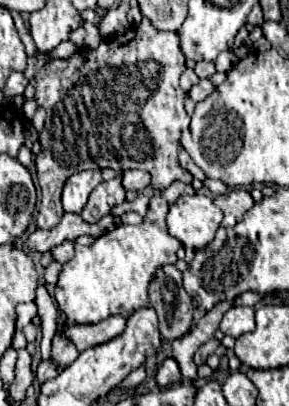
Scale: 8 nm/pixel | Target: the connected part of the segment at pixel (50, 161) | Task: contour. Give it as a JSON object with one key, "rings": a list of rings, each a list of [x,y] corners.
{"rings":[[[148,19],[140,25],[130,27],[126,33],[110,39],[102,39],[96,49],[80,49],[70,59],[52,59],[36,75],[36,101],[38,107],[46,111],[44,129],[38,135],[40,155],[36,155],[36,175],[40,181],[42,197],[38,207],[36,225],[38,229],[52,229],[60,223],[64,211],[60,203],[60,193],[64,181],[84,169],[110,167],[116,173],[128,169],[142,169],[152,175],[154,189],[166,189],[174,181],[190,183],[192,175],[184,171],[178,163],[180,133],[190,125],[190,117],[184,111],[186,93],[180,89],[178,79],[184,65],[184,55],[180,51],[178,35],[172,31],[156,31]]]}

